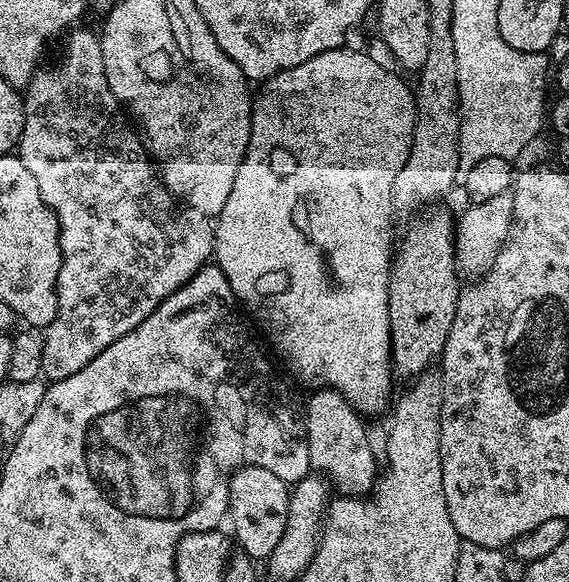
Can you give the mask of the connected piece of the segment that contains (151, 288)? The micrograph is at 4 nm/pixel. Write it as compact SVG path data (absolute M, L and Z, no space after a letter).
M79 28L72 30L77 30L77 32L69 31L67 33L67 36L69 35L68 41L64 44L64 53L61 54L60 61L53 68L41 67L33 75L23 93L24 125L18 145L20 160L26 166L26 170L30 170L30 174L34 174L34 182L38 182L38 190L42 190L42 198L46 202L46 206L50 206L50 210L56 215L60 223L60 269L56 283L58 310L54 322L48 325L44 332L45 350L42 353L43 375L52 382L65 380L78 374L78 370L82 370L90 362L94 362L94 358L98 358L98 354L102 354L102 350L106 350L114 342L118 342L118 338L130 334L146 318L150 318L150 314L154 314L154 310L165 298L177 292L181 286L200 273L200 269L213 259L216 247L216 230L213 217L201 212L196 215L194 224L190 224L190 222L170 224L170 226L198 226L198 228L154 228L154 224L140 224L140 180L130 180L126 166L114 166L114 118L123 118L124 116L114 116L114 101L117 98L110 90L110 82L106 82L106 66L102 62L100 36L97 33L92 33L88 28Z

